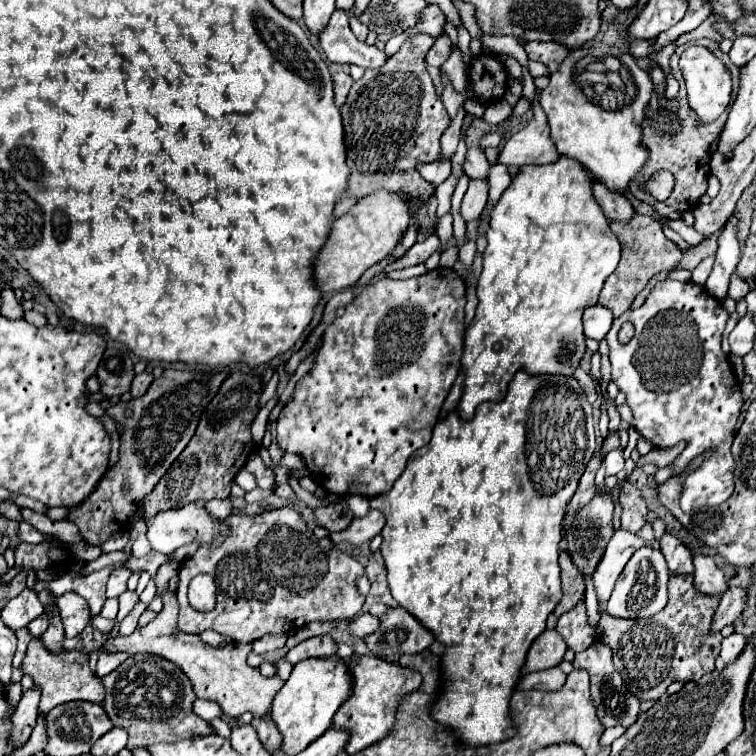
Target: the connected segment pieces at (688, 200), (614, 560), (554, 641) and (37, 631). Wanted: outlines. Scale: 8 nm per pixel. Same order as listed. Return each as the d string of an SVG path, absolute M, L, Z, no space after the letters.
M697 41L677 47L671 57L673 75L681 83L681 91L679 91L677 99L669 101L669 99L659 99L657 95L653 95L653 99L651 99L651 103L647 107L647 121L643 123L643 145L649 147L649 161L647 161L647 167L641 173L645 177L651 177L655 171L667 169L675 177L675 189L673 189L673 193L669 195L667 201L659 203L651 193L647 193L645 189L641 189L641 185L637 185L637 179L635 179L635 183L631 183L631 195L641 199L641 201L651 203L657 209L657 213L661 213L665 217L669 217L671 213L679 213L679 211L693 211L699 205L699 197L707 191L709 161L711 161L709 143L718 138L720 129L725 124L727 114L731 109L730 104L723 114L715 121L709 123L709 125L699 123L695 119L695 113L689 109L687 89L685 81L683 81L683 75L681 75L679 59L683 51L693 45L697 45Z
M619 529L613 531L613 537L609 539L601 561L595 567L595 575L593 575L593 583L599 595L599 613L605 611L605 603L611 595L611 589L619 577L619 573L623 571L623 567L627 565L629 557L641 547L645 545L645 541L627 529Z
M549 629L543 631L533 641L521 673L533 673L533 671L557 667L565 655L565 649L567 649L567 643L557 631L549 631Z
M45 611L45 615L41 615L39 619L35 619L33 623L29 623L29 631L31 631L31 635L33 637L39 637L43 631L47 631L47 627L49 627L49 615L47 615L47 611Z

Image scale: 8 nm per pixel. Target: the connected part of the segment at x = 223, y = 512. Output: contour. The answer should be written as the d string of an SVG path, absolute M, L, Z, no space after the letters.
M211 499L205 503L207 505L207 511L211 511L215 517L229 517L233 513L233 505L231 505L231 499Z

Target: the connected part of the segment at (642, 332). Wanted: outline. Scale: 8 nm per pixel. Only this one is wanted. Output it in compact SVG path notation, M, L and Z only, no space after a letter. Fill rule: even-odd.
M665 279L651 289L639 309L629 309L617 317L605 337L609 343L613 383L625 393L627 405L633 411L633 427L639 435L659 449L687 441L685 451L673 461L675 473L683 473L687 463L699 453L707 449L715 451L705 465L691 471L683 483L681 509L721 505L734 491L735 461L729 443L733 441L743 397L735 371L721 351L721 335L727 319L729 313L725 307L711 299L705 287L691 281ZM627 321L633 323L635 335L629 343L621 345L617 333Z

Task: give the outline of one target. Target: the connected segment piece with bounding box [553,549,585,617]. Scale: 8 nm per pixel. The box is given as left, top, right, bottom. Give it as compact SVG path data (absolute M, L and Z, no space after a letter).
M563 549L559 555L559 565L561 565L561 583L563 583L563 597L559 605L555 607L555 617L561 617L563 613L571 611L577 603L585 599L585 585L583 585L583 575L575 567L571 555Z

